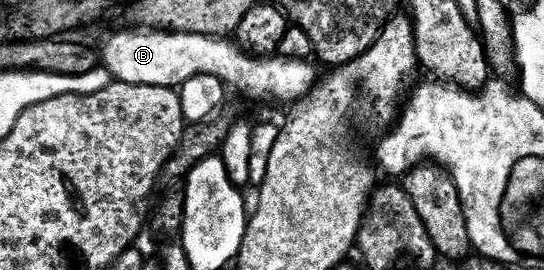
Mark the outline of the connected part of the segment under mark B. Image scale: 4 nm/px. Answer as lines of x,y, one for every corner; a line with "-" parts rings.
128,27
122,33
113,33
105,41
105,46
100,46
99,57
103,62
104,68
108,69
109,76
114,82
122,81
128,85
158,85
159,87
180,87
183,83
187,83
187,79
195,79
195,75
211,75
212,77
219,77
221,82
230,90
238,89
241,93
246,93
249,97
270,97
273,101
291,101
297,103
307,94
313,91
316,86
317,79
315,79
315,69
312,62
308,60
288,59
279,55
270,57
254,55
252,52
246,51
240,44
232,45
232,40
222,39
219,37
208,37
207,35
195,35
194,33
176,33
167,29
146,28
146,27

